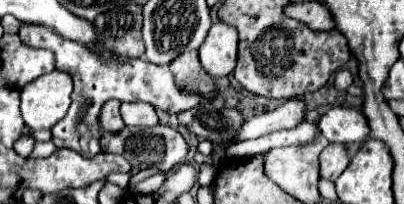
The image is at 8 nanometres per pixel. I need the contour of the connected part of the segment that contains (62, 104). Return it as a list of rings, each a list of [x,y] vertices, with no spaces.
[[[46,73],[20,89],[24,123],[36,129],[52,129],[70,107],[72,77],[68,73]]]

